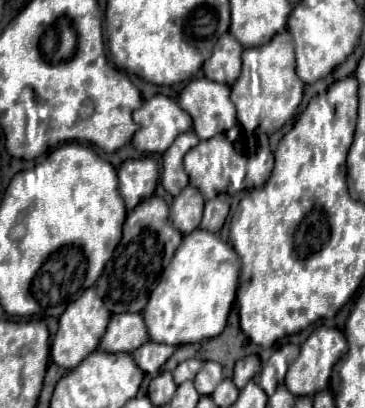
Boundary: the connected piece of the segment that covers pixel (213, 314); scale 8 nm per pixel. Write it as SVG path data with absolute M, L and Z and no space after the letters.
M197 228L183 236L173 260L163 270L157 288L149 296L143 320L149 338L157 344L181 346L215 338L223 332L235 302L239 282L239 256L217 234Z

